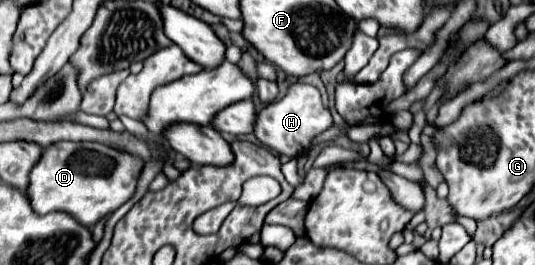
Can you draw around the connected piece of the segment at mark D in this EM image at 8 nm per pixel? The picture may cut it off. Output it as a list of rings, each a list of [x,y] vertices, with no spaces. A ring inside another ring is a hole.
[[[57,141],[43,149],[25,189],[31,209],[37,215],[51,211],[69,213],[85,227],[93,227],[101,217],[119,209],[135,193],[143,161],[129,153],[119,153],[95,141]]]

